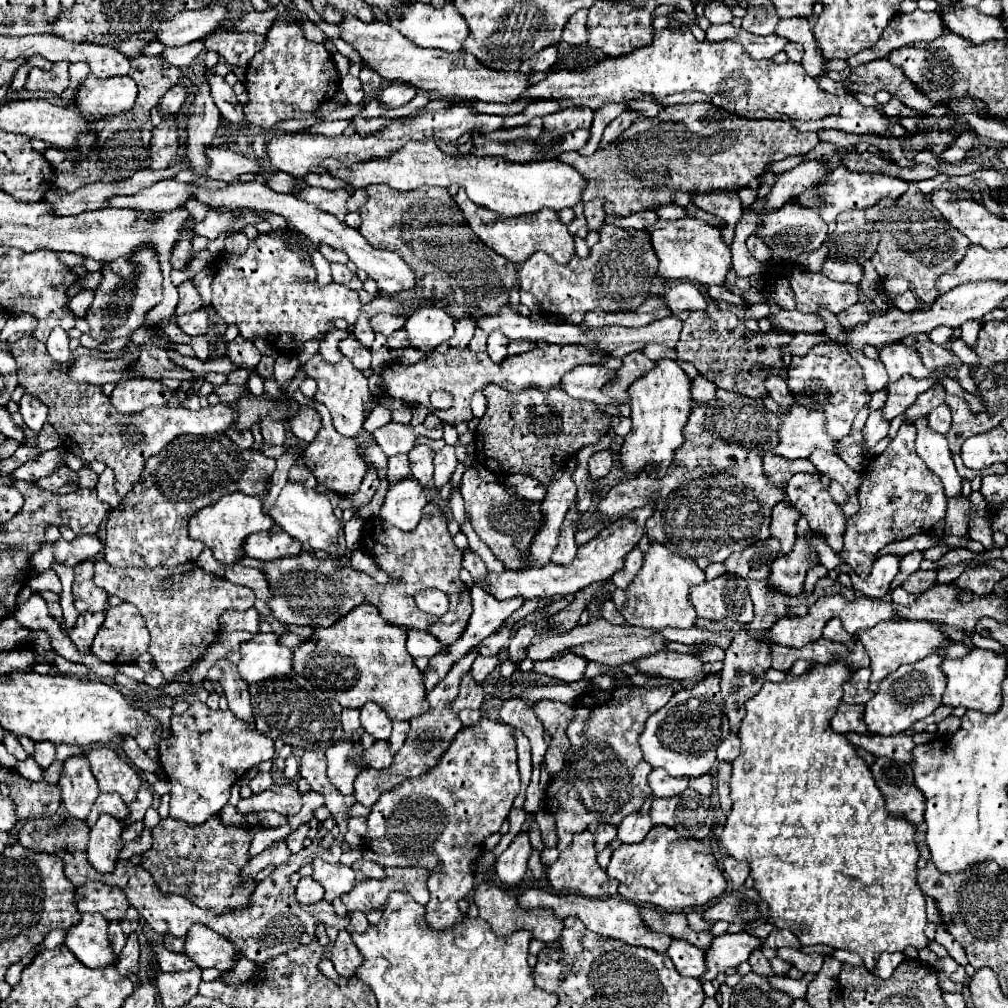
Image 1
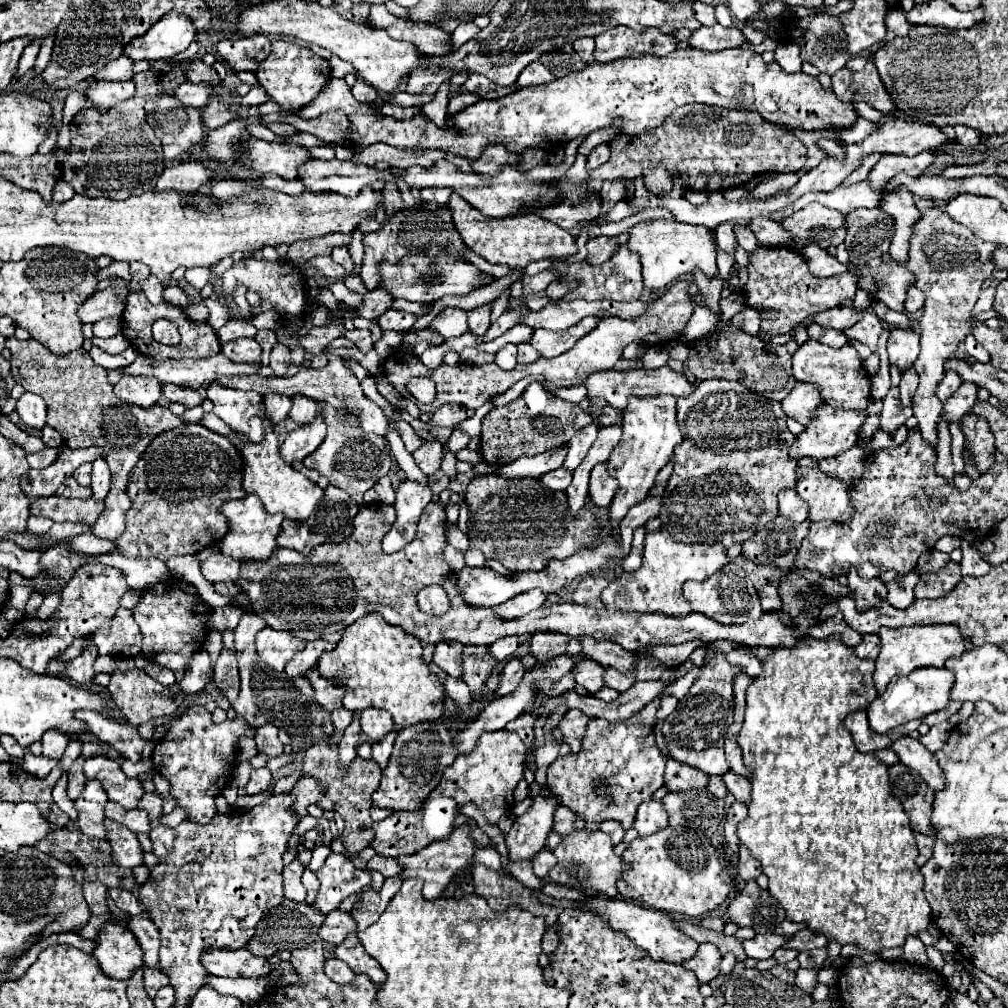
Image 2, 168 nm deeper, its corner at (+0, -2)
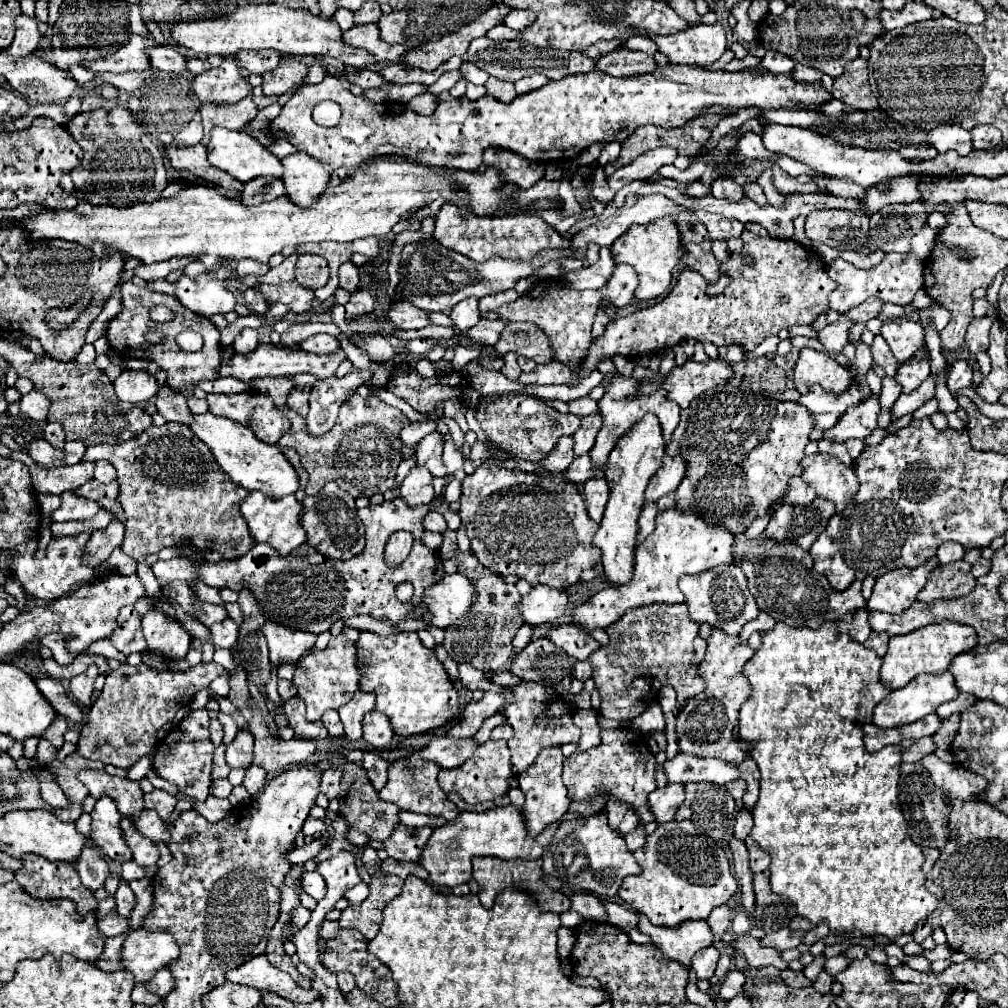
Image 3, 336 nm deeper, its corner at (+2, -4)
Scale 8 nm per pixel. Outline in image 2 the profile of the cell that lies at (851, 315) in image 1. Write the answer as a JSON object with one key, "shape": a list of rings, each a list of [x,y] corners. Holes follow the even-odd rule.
{"shape":[[[862,311],[862,313],[864,313],[862,319],[854,327],[846,329],[844,333],[846,333],[848,339],[866,343],[872,349],[872,353],[876,353],[876,345],[878,345],[880,333],[882,333],[882,323],[872,311]]]}

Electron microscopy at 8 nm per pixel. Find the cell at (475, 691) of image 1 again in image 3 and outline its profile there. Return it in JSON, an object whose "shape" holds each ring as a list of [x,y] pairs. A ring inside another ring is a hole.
{"shape":[[[458,551],[458,553],[456,553],[456,559],[460,561],[458,573],[462,573],[462,575],[466,575],[468,579],[474,581],[474,585],[476,585],[476,589],[478,589],[478,601],[470,607],[470,611],[468,611],[462,619],[458,619],[456,623],[452,623],[452,625],[448,627],[448,631],[444,631],[444,647],[446,647],[446,651],[448,651],[448,655],[450,655],[452,661],[456,661],[456,663],[468,663],[468,665],[472,665],[472,667],[476,667],[476,669],[480,669],[480,671],[484,671],[484,673],[496,673],[498,669],[504,669],[504,667],[506,667],[506,663],[508,663],[508,659],[510,659],[510,655],[512,655],[512,639],[514,639],[514,635],[516,635],[516,629],[520,629],[522,623],[524,623],[524,621],[514,613],[514,605],[520,601],[520,593],[516,591],[514,585],[504,583],[498,575],[494,575],[494,573],[488,571],[484,565],[480,565],[478,559],[476,559],[476,555],[472,555],[472,553],[462,555],[462,553]]]}

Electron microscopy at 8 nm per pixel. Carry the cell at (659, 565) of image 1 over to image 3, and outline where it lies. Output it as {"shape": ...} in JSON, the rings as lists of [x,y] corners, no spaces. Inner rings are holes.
{"shape":[[[676,507],[666,509],[656,517],[656,529],[636,547],[636,565],[634,575],[626,585],[614,585],[600,589],[586,603],[580,603],[574,611],[572,623],[582,625],[588,631],[606,629],[610,623],[616,623],[624,611],[646,607],[652,603],[684,603],[684,593],[678,589],[678,579],[682,575],[704,573],[718,565],[730,565],[732,557],[732,539],[734,535],[724,527],[710,527],[692,511],[680,513]]]}

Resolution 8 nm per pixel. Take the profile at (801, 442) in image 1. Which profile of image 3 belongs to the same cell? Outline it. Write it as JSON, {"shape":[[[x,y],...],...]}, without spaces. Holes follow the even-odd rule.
{"shape":[[[868,397],[864,403],[848,407],[844,417],[838,419],[838,423],[824,431],[824,439],[846,443],[850,439],[864,439],[876,429],[876,419],[880,413],[878,397]]]}

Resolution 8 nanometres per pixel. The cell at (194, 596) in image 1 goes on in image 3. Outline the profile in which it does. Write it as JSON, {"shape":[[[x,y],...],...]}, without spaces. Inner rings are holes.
{"shape":[[[152,607],[146,615],[142,615],[142,631],[148,651],[154,651],[170,661],[184,659],[192,643],[188,629],[176,617],[158,607]]]}

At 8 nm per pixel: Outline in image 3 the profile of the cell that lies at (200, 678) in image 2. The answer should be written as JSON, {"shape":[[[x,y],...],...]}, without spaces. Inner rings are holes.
{"shape":[[[194,639],[191,648],[186,656],[187,661],[191,666],[195,666],[201,662],[202,659],[202,648],[200,640]]]}

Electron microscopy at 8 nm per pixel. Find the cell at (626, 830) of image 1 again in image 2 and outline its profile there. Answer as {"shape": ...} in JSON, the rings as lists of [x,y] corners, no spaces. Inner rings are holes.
{"shape":[[[648,799],[638,807],[634,829],[638,831],[640,837],[646,837],[648,833],[656,833],[666,825],[668,825],[668,813],[666,813],[662,801]]]}

